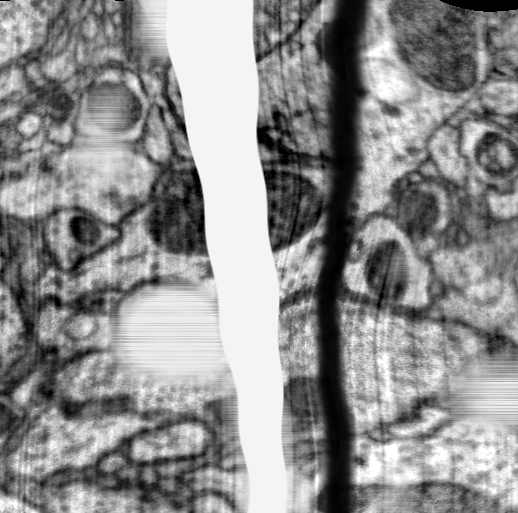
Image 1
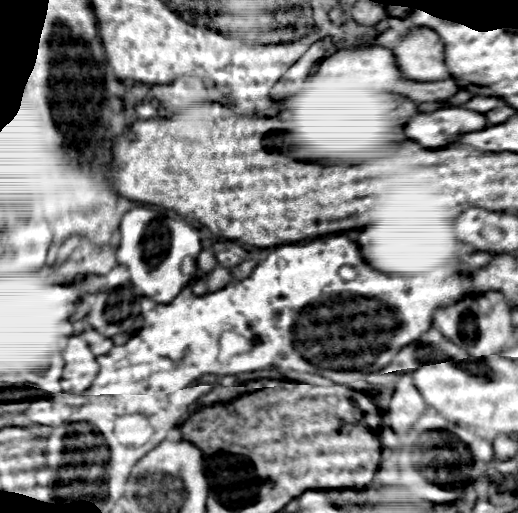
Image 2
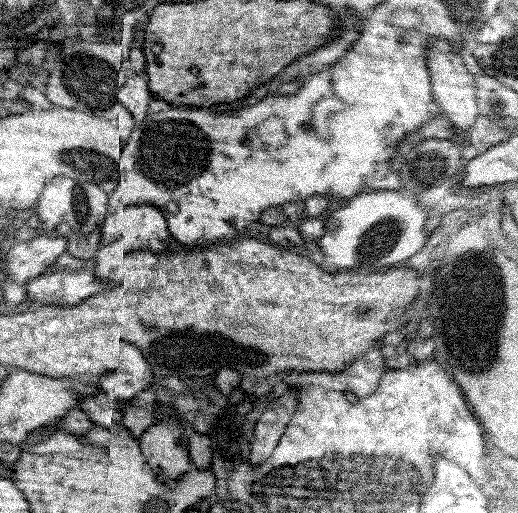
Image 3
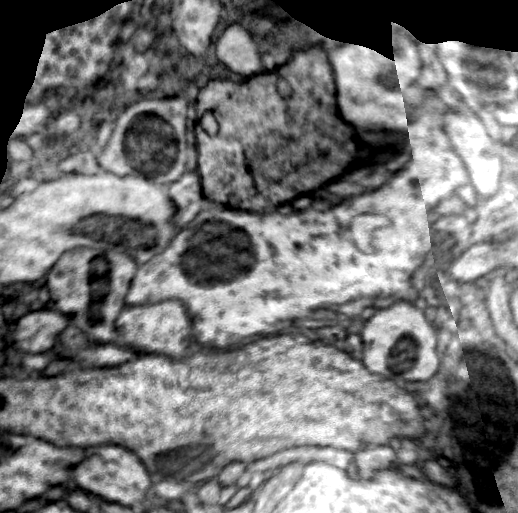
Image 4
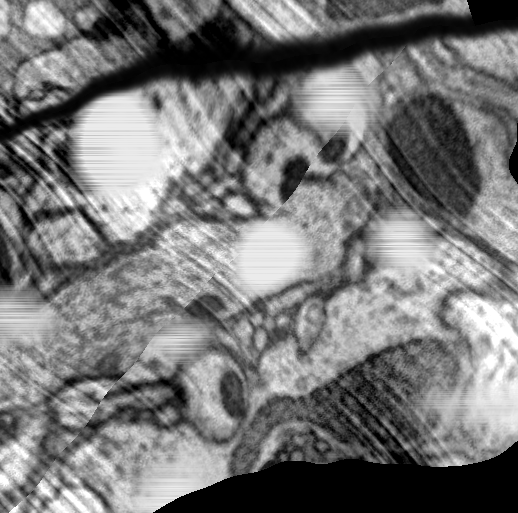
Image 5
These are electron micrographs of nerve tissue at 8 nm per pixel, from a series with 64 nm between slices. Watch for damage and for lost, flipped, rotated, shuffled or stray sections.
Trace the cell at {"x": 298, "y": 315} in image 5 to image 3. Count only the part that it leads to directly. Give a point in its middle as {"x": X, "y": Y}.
{"x": 273, "y": 423}

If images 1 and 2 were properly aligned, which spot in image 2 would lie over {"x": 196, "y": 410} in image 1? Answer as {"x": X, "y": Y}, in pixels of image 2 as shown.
{"x": 404, "y": 146}

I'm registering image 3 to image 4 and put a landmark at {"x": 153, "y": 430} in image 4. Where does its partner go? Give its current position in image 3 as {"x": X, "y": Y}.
{"x": 145, "y": 318}

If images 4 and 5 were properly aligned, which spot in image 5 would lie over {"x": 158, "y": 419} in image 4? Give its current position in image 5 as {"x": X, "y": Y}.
{"x": 113, "y": 329}

